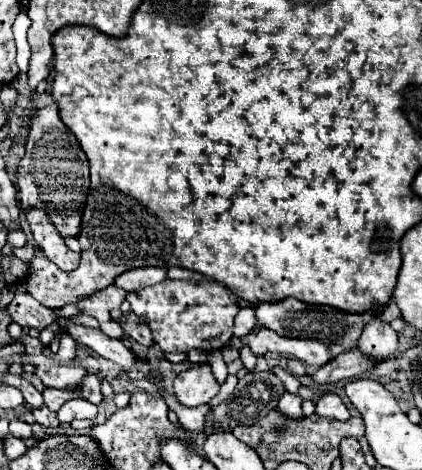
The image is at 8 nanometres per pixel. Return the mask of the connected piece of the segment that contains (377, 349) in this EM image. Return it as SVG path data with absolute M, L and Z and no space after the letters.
M383 309L371 311L371 321L365 325L363 335L359 339L359 349L371 359L391 359L397 355L397 331L381 319Z

